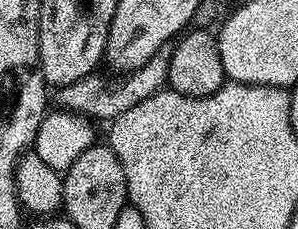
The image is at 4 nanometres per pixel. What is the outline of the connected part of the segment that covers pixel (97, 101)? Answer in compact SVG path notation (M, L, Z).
M172 41L166 42L141 66L133 71L124 73L109 90L109 84L103 80L100 71L94 70L86 74L81 80L74 81L73 84L56 87L51 96L51 104L54 109L68 110L71 113L78 113L93 120L101 118L104 122L110 122L120 114L129 111L136 104L141 104L142 100L147 100L157 91L166 87L169 62L175 45Z

